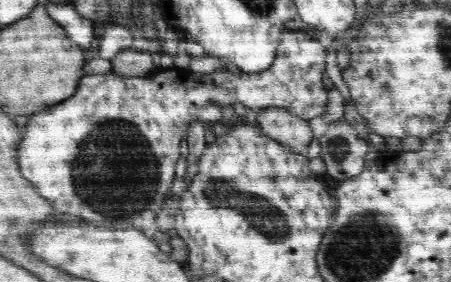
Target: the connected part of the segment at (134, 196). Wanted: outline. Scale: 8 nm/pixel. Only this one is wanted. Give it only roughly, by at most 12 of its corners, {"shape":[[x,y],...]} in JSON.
{"shape":[[286,29],[260,73],[84,76],[28,120],[58,212],[150,232],[219,108],[322,116],[327,54]]}

